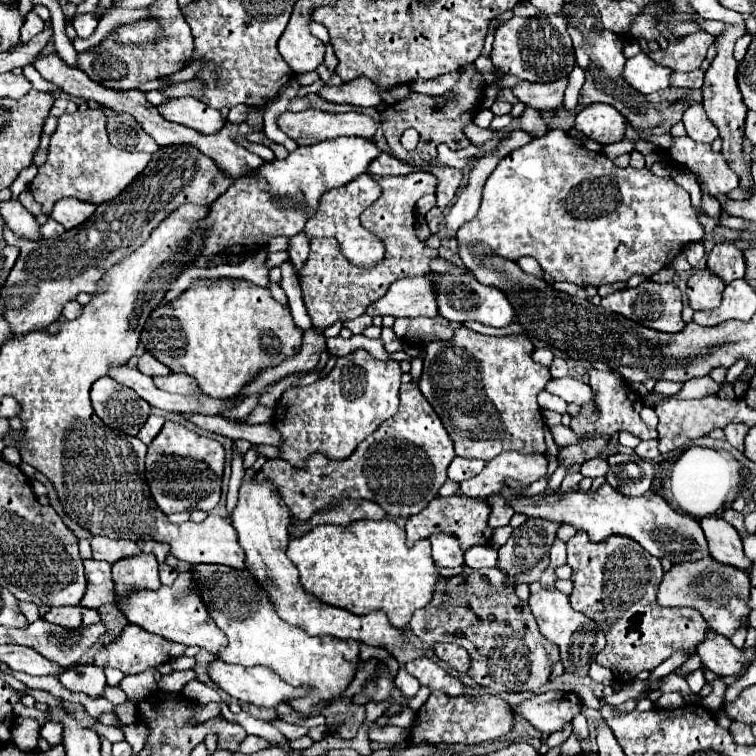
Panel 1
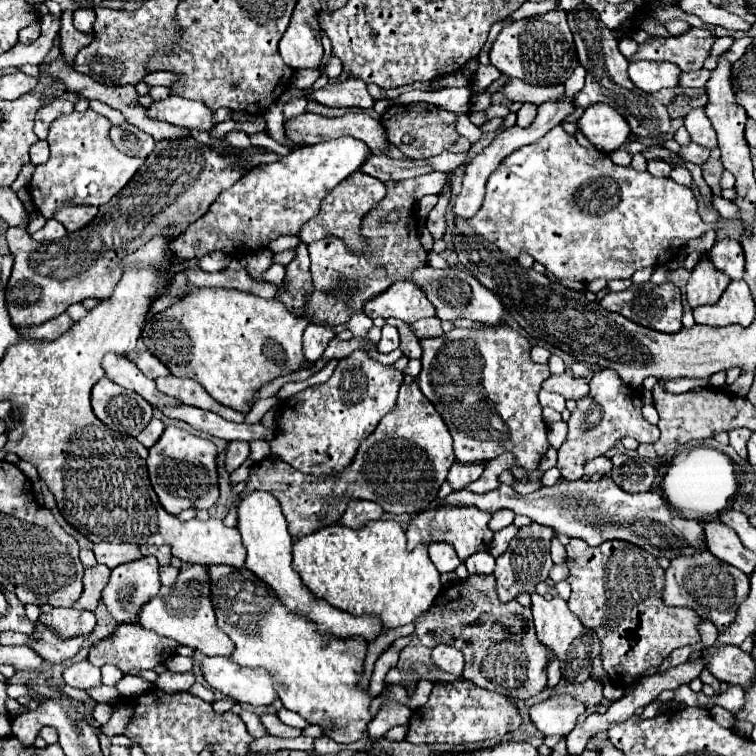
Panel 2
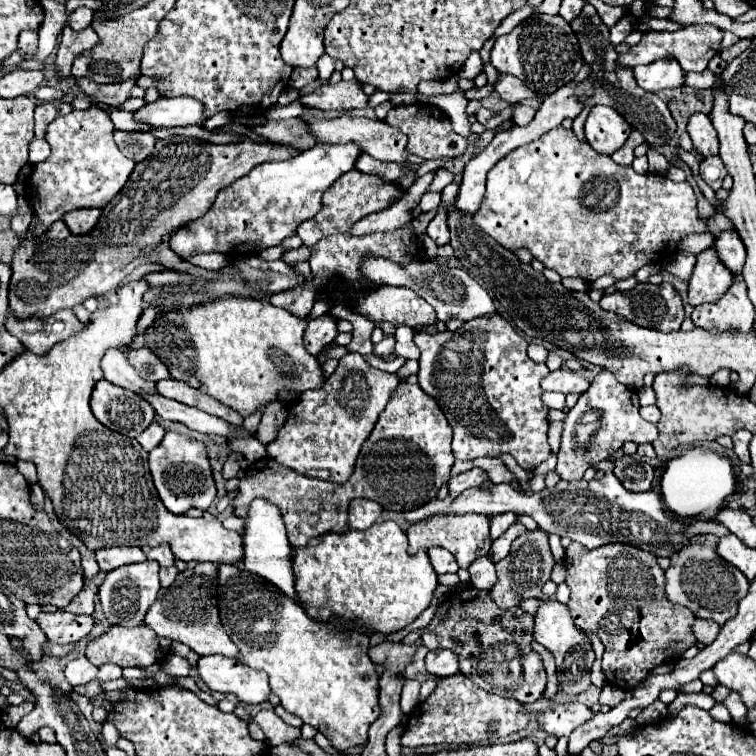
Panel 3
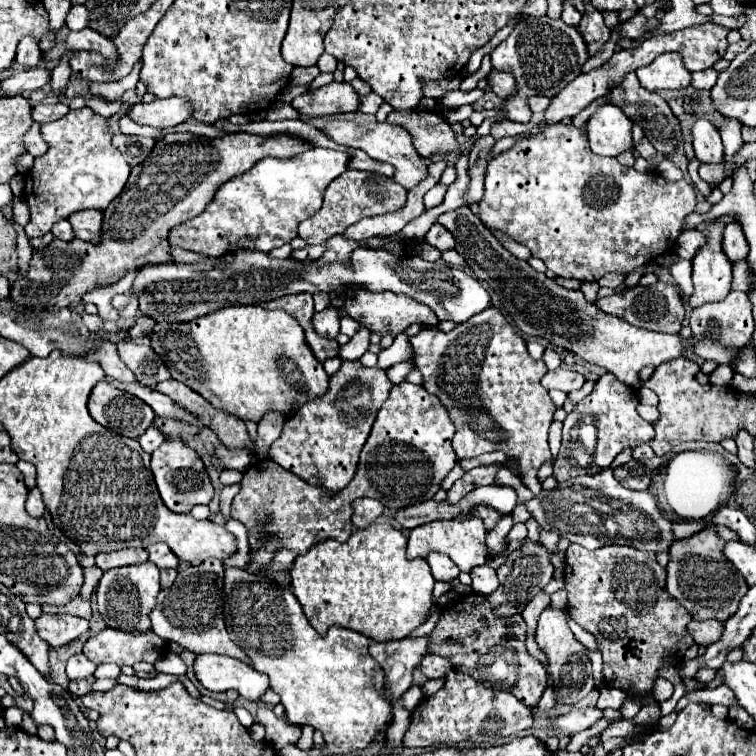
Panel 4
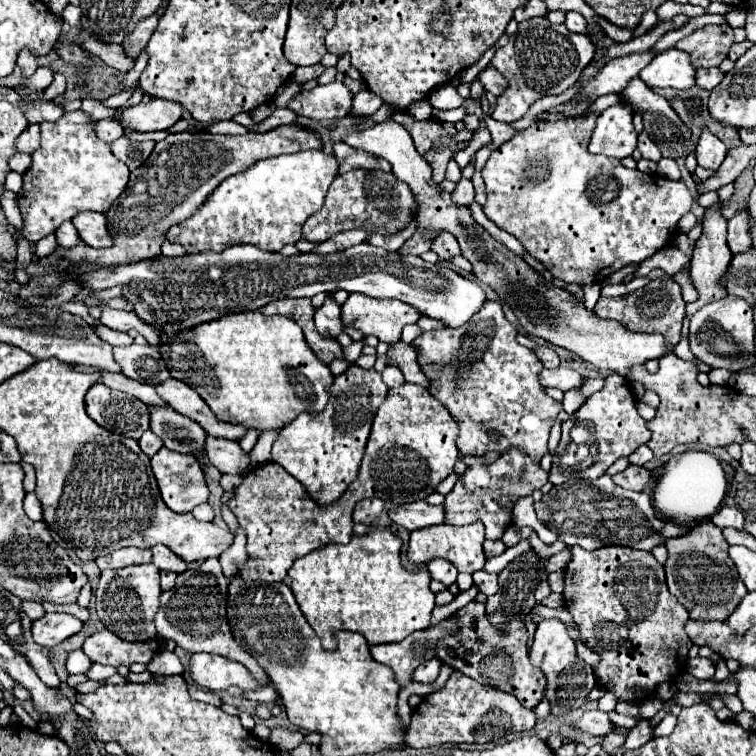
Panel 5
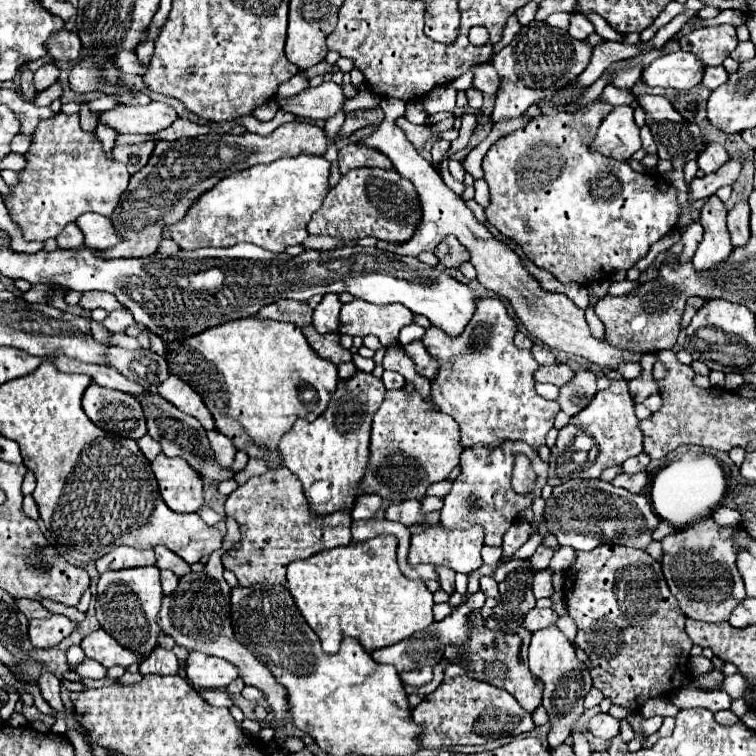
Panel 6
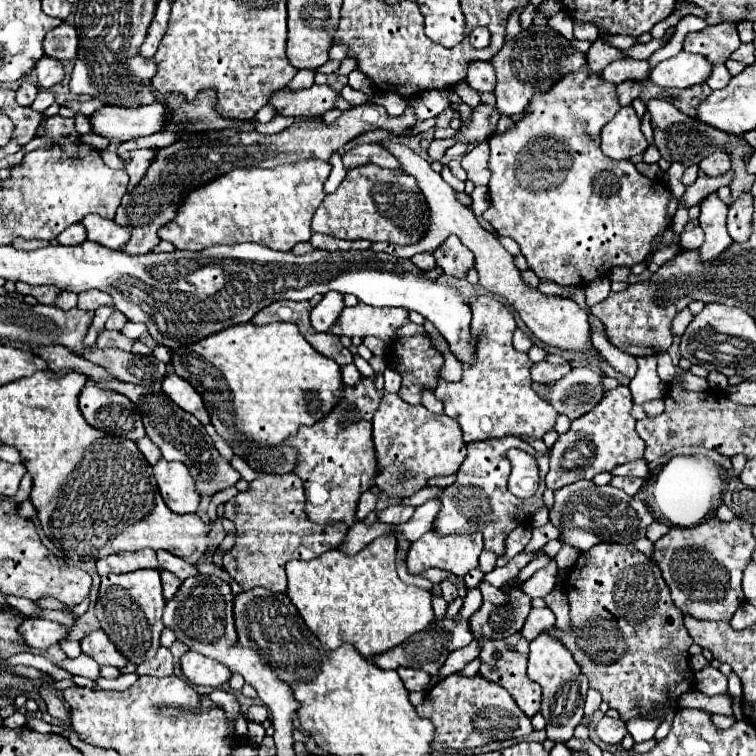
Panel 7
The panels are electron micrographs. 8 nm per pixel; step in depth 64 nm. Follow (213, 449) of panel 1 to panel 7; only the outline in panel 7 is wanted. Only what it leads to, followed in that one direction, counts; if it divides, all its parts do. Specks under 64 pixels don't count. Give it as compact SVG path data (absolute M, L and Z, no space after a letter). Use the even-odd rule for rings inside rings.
M160 458L158 464L154 466L154 478L158 482L158 488L162 492L166 506L174 514L196 512L200 496L194 490L192 476L188 474L188 468L184 464L168 462Z

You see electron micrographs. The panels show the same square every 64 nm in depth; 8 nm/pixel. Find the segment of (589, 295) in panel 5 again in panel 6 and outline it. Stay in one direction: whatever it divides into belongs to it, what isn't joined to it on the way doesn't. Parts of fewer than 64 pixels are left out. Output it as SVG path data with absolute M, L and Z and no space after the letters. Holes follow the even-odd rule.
M589 303L587 309L585 310L585 316L592 335L597 339L603 339L605 337L605 326L595 314L594 304Z

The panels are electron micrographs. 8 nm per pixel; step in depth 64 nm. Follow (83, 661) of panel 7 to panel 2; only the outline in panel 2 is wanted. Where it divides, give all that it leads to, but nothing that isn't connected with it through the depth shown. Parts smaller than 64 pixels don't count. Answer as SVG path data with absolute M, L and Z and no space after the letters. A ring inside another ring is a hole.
M106 664L102 666L102 684L108 684L108 686L114 686L124 674L120 672L120 668L112 666L112 664Z

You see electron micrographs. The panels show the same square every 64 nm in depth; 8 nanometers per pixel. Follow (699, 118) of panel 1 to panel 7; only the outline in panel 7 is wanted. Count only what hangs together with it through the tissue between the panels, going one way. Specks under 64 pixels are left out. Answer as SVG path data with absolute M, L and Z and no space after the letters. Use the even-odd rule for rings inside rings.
M714 152L706 160L700 162L700 170L706 172L706 176L722 176L724 172L730 172L730 156L726 152Z

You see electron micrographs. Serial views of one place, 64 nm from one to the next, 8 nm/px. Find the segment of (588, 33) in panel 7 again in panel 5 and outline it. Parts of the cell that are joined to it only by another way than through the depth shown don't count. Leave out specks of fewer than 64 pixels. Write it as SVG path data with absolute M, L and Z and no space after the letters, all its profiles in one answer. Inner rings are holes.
M568 12L566 14L566 28L570 32L576 32L576 34L588 34L588 22L578 12Z

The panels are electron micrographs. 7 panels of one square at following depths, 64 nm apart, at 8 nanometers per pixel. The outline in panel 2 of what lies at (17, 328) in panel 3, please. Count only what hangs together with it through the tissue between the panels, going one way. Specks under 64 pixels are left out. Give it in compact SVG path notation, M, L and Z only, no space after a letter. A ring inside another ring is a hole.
M62 312L60 316L44 322L44 324L40 324L40 326L20 328L18 334L24 340L48 340L48 342L52 342L52 340L60 338L64 332L68 332L68 328L72 328L72 324L74 324L74 320L66 312Z

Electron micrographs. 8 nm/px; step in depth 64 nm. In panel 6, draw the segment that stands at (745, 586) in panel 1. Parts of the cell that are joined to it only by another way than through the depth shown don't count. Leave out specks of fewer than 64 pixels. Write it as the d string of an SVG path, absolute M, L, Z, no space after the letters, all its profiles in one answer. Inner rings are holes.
M708 518L660 540L664 552L660 560L664 578L672 596L678 600L680 610L688 618L702 622L728 620L732 610L746 598L742 576L736 568L736 556L744 550L744 546L734 542L736 530L740 528L742 526L718 526L712 518Z

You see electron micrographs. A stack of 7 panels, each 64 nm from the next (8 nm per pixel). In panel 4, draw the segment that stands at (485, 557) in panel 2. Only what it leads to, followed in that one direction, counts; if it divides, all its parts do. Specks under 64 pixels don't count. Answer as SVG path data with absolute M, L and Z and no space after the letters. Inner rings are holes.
M478 566L470 572L472 576L472 590L478 592L478 594L484 594L484 596L490 596L496 588L498 588L498 578L496 578L496 572L490 568L490 566Z

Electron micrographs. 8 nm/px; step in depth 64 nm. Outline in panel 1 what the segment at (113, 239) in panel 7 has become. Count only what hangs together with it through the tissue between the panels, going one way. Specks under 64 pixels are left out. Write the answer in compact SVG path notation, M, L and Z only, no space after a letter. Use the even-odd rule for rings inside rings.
M64 198L60 200L54 210L52 210L52 218L56 222L60 222L66 230L80 226L84 220L88 220L88 216L92 216L92 212L96 210L94 204L88 202L80 202L76 198Z

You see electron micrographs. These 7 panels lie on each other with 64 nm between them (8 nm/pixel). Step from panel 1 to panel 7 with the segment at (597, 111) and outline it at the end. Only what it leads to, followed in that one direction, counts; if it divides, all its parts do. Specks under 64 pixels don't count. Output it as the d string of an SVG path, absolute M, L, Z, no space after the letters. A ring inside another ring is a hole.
M622 106L620 112L602 128L602 144L600 144L600 148L608 158L614 158L614 160L632 158L636 154L642 154L648 148L648 142L646 142L644 134L640 132L640 122L638 122L638 116L636 116L632 106Z

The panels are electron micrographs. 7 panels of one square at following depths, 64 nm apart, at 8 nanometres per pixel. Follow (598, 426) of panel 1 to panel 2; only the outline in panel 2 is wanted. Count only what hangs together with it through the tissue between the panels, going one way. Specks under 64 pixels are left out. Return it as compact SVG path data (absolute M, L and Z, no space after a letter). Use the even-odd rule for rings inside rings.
M600 370L592 376L590 380L590 392L588 396L580 398L576 404L576 410L572 412L572 416L568 418L568 436L564 440L564 444L558 450L558 464L556 468L562 472L562 478L566 480L580 480L584 476L584 464L592 458L604 456L618 440L622 440L624 436L630 436L638 442L656 442L660 436L658 426L646 422L640 414L640 406L636 408L634 402L634 390L628 388L626 384L620 382L620 378L616 376L616 372L612 370ZM598 406L602 412L602 420L598 426L590 428L586 424L586 414Z

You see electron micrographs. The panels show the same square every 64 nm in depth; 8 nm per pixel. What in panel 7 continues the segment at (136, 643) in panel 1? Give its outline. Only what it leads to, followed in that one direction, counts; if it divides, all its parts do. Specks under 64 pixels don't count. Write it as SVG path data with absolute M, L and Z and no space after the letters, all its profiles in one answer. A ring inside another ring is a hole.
M102 630L88 634L80 644L82 644L82 652L94 658L98 664L110 664L116 668L122 668L128 664L128 660L116 650L116 646L110 642L110 638Z

